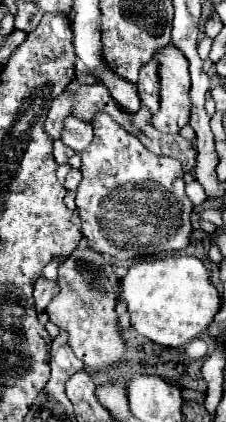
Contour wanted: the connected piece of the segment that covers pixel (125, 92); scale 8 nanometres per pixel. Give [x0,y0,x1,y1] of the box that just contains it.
[91,69,141,115]

